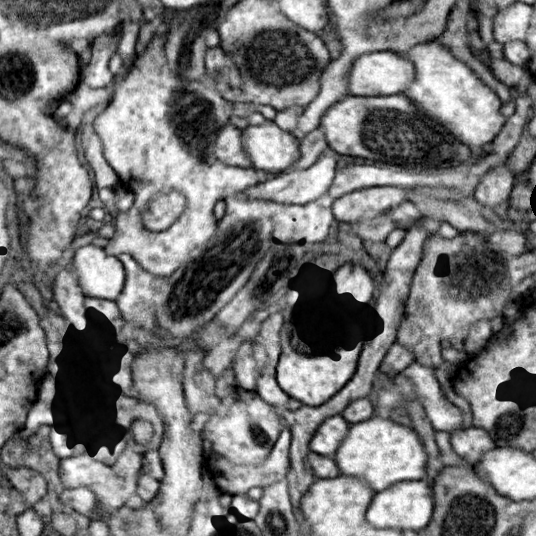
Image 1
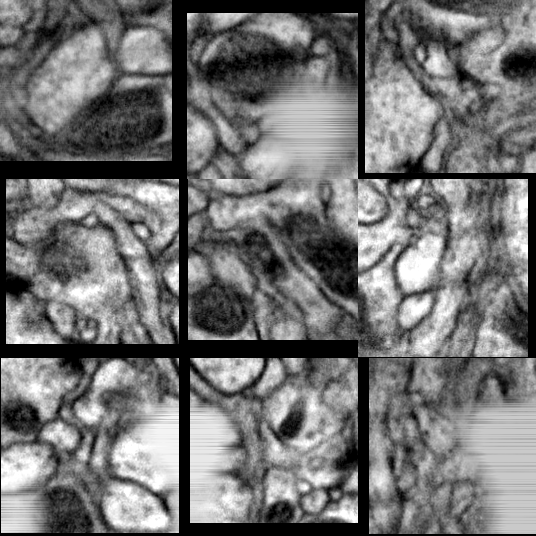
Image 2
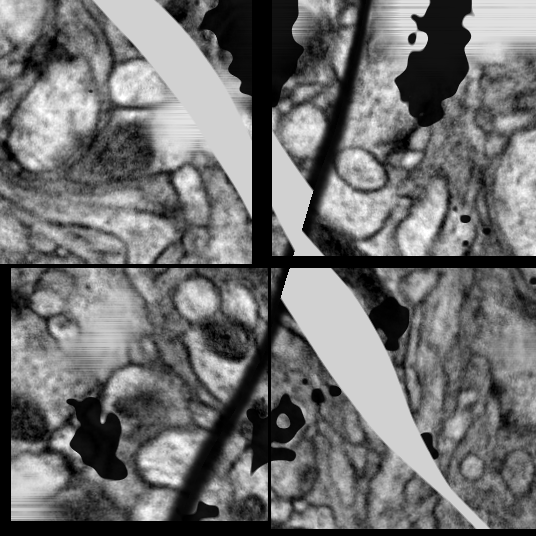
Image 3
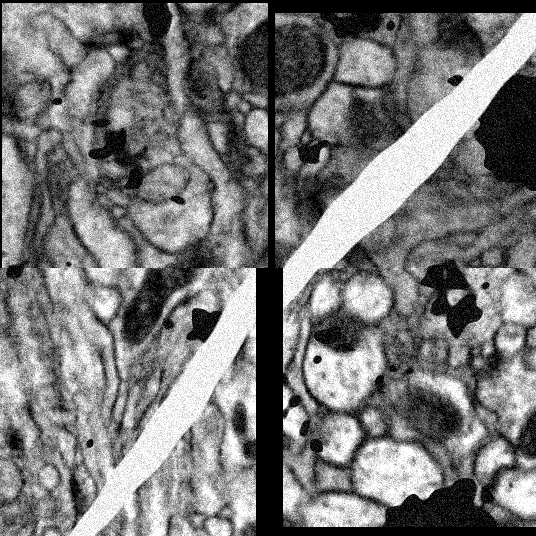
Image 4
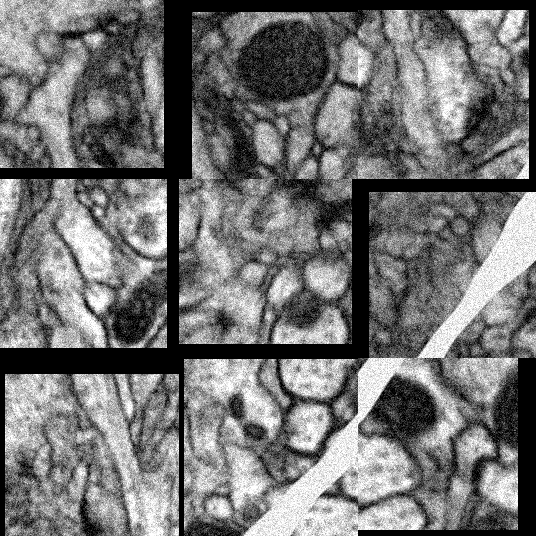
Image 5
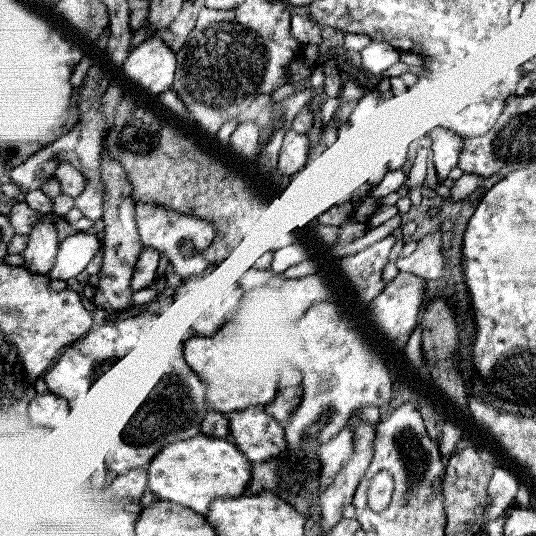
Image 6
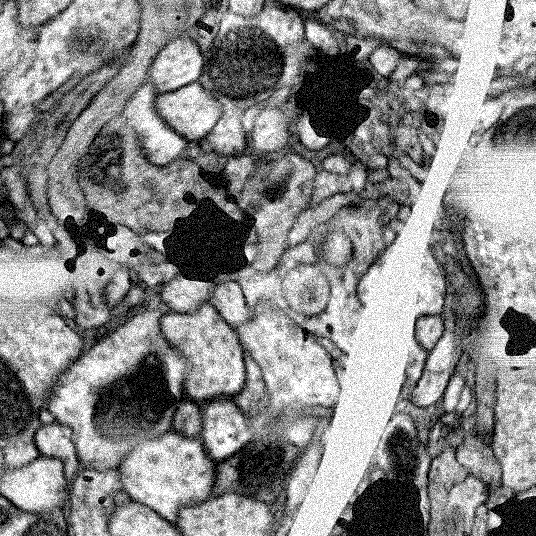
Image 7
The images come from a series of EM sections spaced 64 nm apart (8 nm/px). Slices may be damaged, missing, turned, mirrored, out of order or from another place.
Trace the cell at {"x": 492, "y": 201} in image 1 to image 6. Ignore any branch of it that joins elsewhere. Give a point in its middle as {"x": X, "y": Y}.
{"x": 38, "y": 257}

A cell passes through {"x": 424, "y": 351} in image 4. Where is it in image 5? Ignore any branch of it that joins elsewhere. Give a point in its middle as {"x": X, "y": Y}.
{"x": 415, "y": 338}

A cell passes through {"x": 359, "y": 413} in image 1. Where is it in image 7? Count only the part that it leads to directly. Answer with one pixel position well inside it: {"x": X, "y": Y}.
{"x": 188, "y": 419}

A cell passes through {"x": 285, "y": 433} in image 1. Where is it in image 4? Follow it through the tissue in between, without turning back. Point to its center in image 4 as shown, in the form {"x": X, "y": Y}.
{"x": 204, "y": 496}

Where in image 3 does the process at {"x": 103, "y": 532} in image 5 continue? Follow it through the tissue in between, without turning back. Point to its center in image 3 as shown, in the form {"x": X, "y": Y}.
{"x": 417, "y": 488}

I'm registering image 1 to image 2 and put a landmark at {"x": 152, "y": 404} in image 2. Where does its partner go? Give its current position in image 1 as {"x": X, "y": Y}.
{"x": 379, "y": 409}

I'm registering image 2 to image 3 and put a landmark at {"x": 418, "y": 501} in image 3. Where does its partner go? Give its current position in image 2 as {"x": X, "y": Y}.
{"x": 447, "y": 505}

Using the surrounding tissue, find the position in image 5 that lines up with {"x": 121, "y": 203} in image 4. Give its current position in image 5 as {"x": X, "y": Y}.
{"x": 99, "y": 202}

